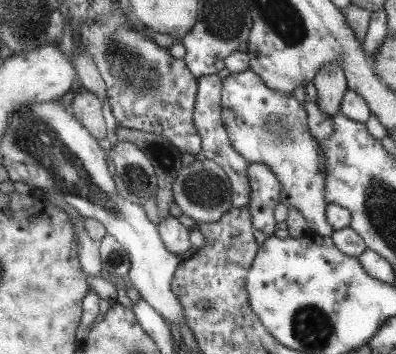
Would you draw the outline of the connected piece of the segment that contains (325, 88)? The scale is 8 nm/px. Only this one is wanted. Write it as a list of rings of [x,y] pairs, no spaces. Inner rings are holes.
[[[329,62],[321,67],[312,82],[317,88],[319,109],[331,118],[340,113],[340,105],[348,90],[343,67],[337,62]]]

